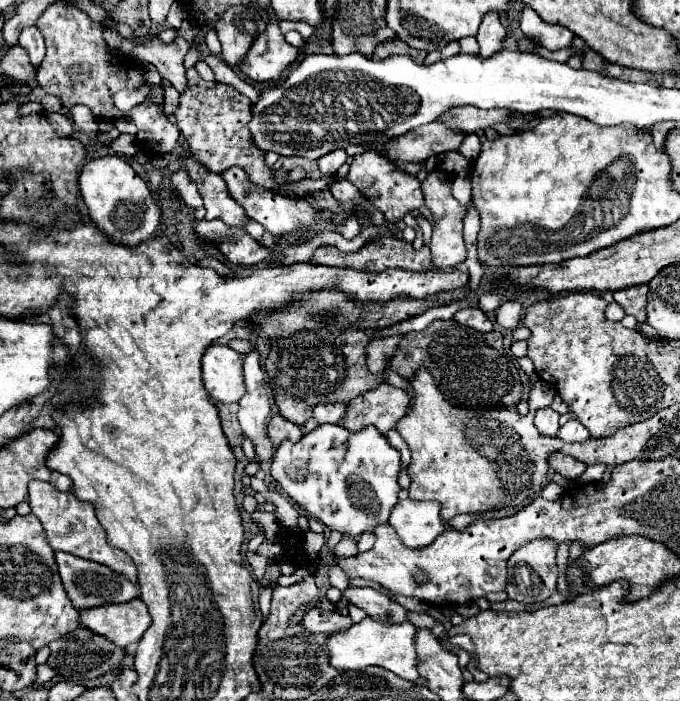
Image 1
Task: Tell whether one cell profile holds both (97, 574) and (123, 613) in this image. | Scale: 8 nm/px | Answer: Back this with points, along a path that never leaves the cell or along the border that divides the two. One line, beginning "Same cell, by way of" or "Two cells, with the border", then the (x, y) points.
Two cells, with the border (80, 611), (95, 609), (97, 606), (101, 607), (106, 605), (115, 605), (116, 603), (120, 604), (130, 602), (139, 596)

